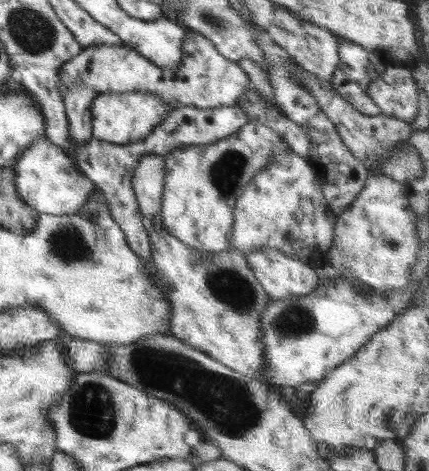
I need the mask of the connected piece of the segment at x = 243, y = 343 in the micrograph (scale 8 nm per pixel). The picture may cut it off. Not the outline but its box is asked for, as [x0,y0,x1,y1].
[147,228,273,379]

